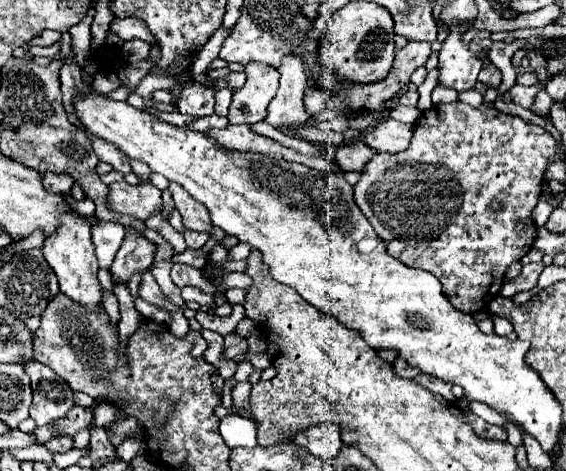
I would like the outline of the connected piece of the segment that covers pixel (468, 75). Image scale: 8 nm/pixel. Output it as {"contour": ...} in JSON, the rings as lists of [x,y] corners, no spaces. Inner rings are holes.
{"contour":[[[450,25],[450,35],[446,37],[438,53],[440,57],[438,85],[456,89],[458,93],[474,89],[476,77],[482,69],[482,61],[460,41],[462,31],[464,29]]]}

